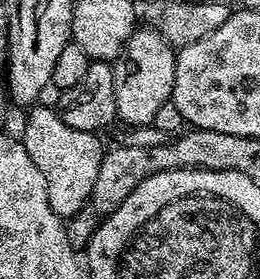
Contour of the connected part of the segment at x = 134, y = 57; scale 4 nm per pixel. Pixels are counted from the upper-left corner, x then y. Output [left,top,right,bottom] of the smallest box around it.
[112,26,176,126]

